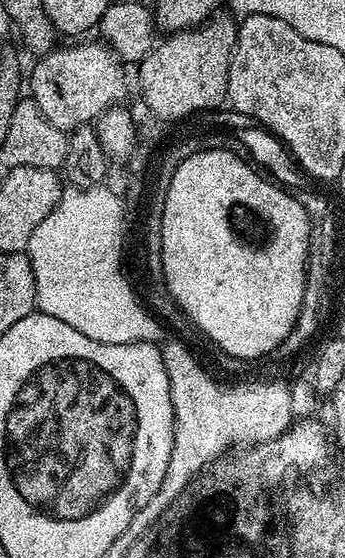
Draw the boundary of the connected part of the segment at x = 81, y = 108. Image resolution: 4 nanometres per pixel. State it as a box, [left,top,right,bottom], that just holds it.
[27,40,125,132]

